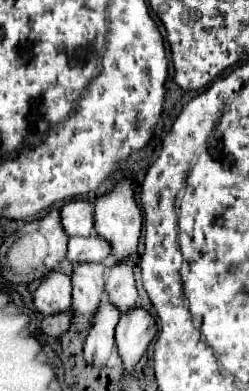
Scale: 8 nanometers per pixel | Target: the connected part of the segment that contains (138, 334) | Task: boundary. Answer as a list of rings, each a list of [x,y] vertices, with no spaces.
[[[136,306],[120,314],[120,322],[116,326],[116,346],[126,372],[134,370],[156,332],[156,320],[148,310]]]

